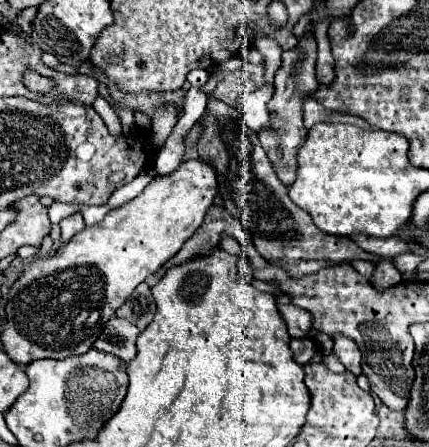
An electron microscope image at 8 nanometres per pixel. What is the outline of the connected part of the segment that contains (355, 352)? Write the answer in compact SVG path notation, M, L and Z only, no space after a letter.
M333 336L333 340L335 340L333 354L341 360L341 364L353 376L363 374L363 370L361 370L361 352L359 352L359 346L355 344L355 340L349 340L347 336Z

